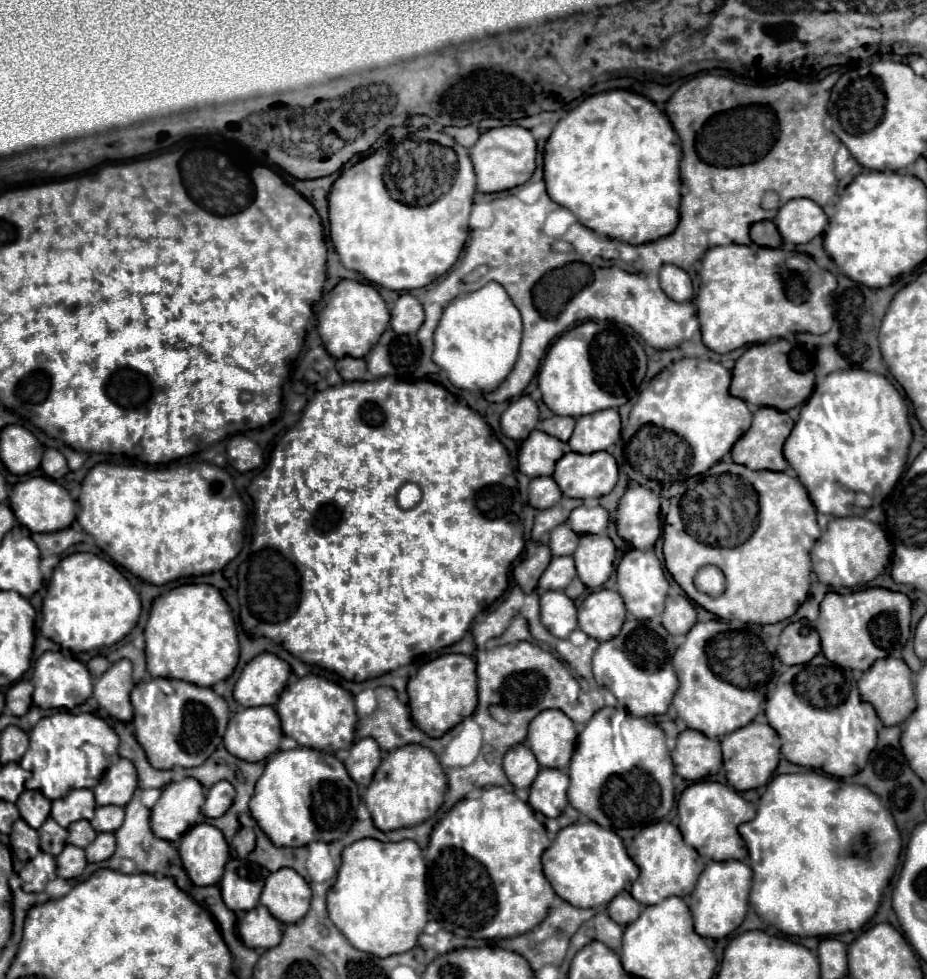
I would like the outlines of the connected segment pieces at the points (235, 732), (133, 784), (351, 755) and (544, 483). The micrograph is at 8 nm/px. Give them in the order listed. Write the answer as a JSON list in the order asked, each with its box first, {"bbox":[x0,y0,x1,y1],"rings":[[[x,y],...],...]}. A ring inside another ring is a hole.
[{"bbox":[224,707,282,761],"rings":[[[248,707],[232,715],[224,747],[242,761],[264,761],[278,751],[280,739],[282,729],[274,707]]]},{"bbox":[94,759,138,807],"rings":[[[118,759],[94,787],[96,805],[120,805],[124,807],[138,789],[138,773],[126,759]]]},{"bbox":[344,737,382,787],"rings":[[[366,737],[348,749],[348,757],[344,759],[344,765],[346,765],[346,771],[350,773],[350,777],[358,785],[366,787],[372,781],[372,775],[378,769],[380,759],[382,757],[380,757],[378,743],[372,737]]]},{"bbox":[528,477,562,509],"rings":[[[536,477],[528,487],[528,503],[534,509],[550,509],[562,499],[562,493],[552,477]]]}]

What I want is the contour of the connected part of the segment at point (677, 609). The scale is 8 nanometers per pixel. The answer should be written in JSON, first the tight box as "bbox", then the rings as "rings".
{"bbox":[662,595,696,635],"rings":[[[678,595],[666,599],[662,625],[666,625],[666,631],[670,635],[686,635],[694,623],[696,623],[696,609],[688,597]]]}

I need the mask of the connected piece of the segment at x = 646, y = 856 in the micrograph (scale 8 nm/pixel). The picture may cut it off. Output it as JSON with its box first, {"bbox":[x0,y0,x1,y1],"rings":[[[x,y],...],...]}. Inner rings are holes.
{"bbox":[628,821,704,905],"rings":[[[658,821],[654,825],[644,827],[628,847],[628,855],[639,869],[639,877],[632,883],[630,893],[642,905],[656,905],[672,895],[690,895],[698,881],[698,873],[704,869],[704,859],[696,853],[694,847],[684,843],[678,827],[668,821]]]}

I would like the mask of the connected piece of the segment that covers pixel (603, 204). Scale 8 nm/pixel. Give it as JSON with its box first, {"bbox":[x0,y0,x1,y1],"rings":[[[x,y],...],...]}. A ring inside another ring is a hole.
{"bbox":[544,89,680,245],"rings":[[[612,89],[582,101],[556,123],[544,151],[544,181],[550,199],[570,209],[584,227],[610,239],[640,245],[670,235],[678,225],[680,157],[680,141],[668,117],[644,95]]]}

